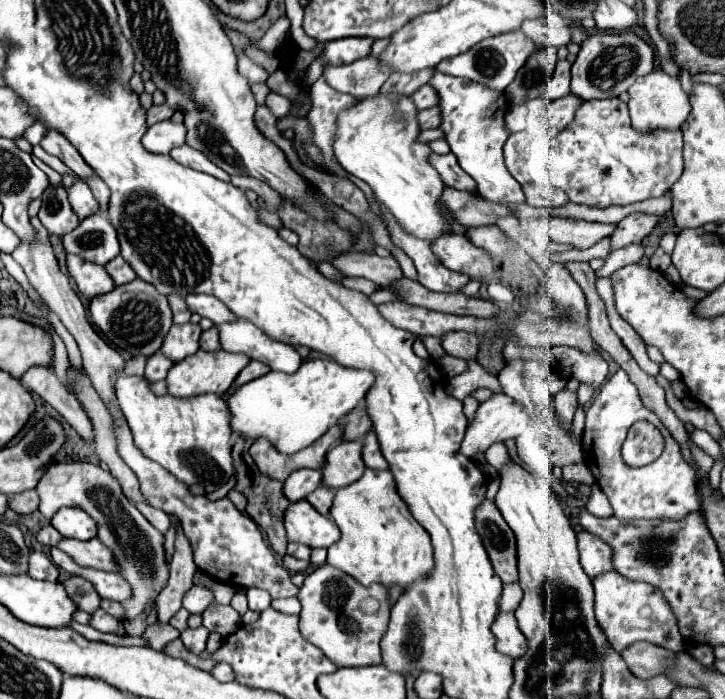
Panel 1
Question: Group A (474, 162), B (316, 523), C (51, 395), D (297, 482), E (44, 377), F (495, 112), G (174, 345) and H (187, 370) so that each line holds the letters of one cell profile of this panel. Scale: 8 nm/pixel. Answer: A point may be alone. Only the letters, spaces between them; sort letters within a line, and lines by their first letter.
A F
B
C E
D
G
H

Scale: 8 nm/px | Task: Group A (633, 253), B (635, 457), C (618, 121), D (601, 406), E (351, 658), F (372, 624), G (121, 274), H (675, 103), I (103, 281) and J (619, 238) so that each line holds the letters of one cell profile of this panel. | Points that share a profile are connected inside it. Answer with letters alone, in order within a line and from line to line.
A
B
C
D
E F
G
H
I
J

